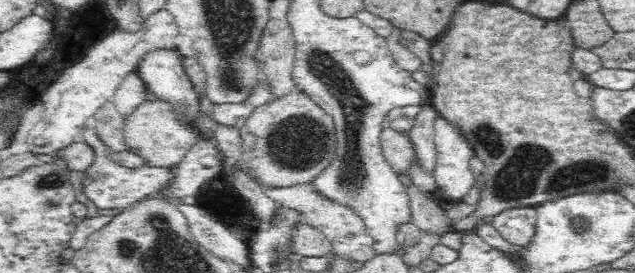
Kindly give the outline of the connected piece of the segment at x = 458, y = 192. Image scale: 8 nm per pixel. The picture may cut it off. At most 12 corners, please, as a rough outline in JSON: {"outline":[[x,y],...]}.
{"outline":[[433,119],[440,194],[466,197],[475,151],[457,128]]}

